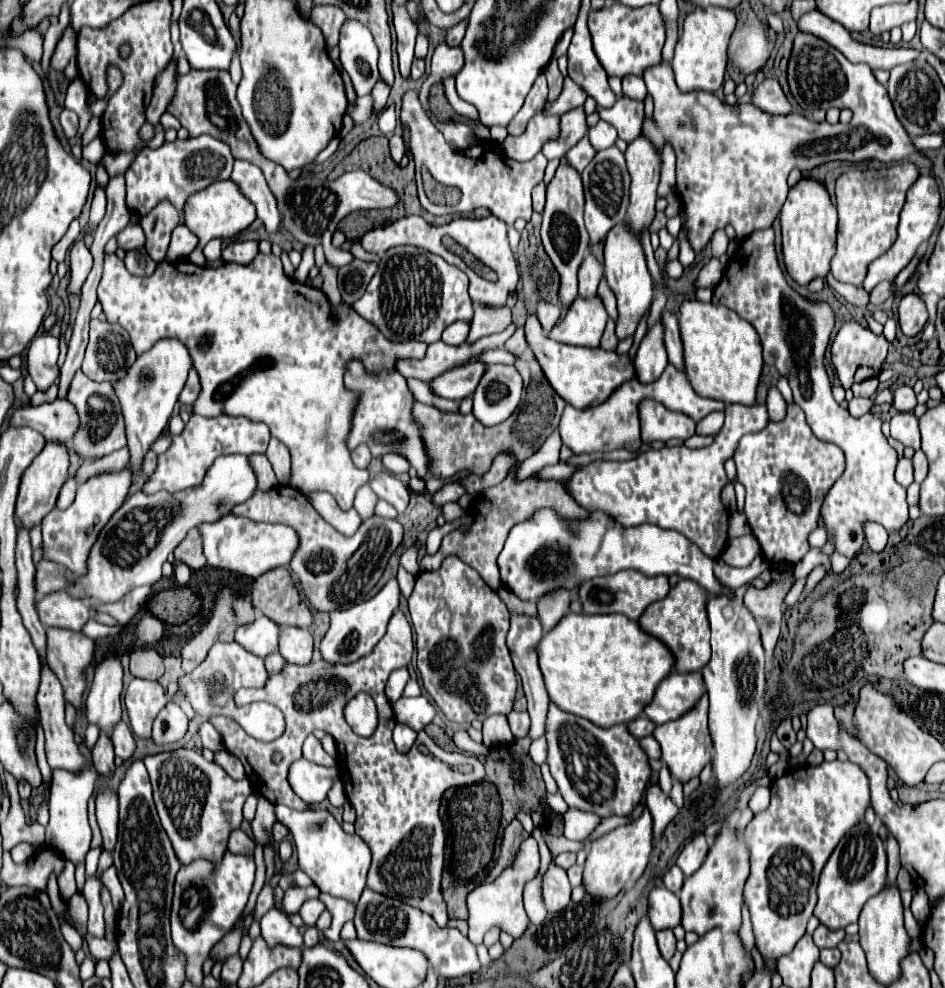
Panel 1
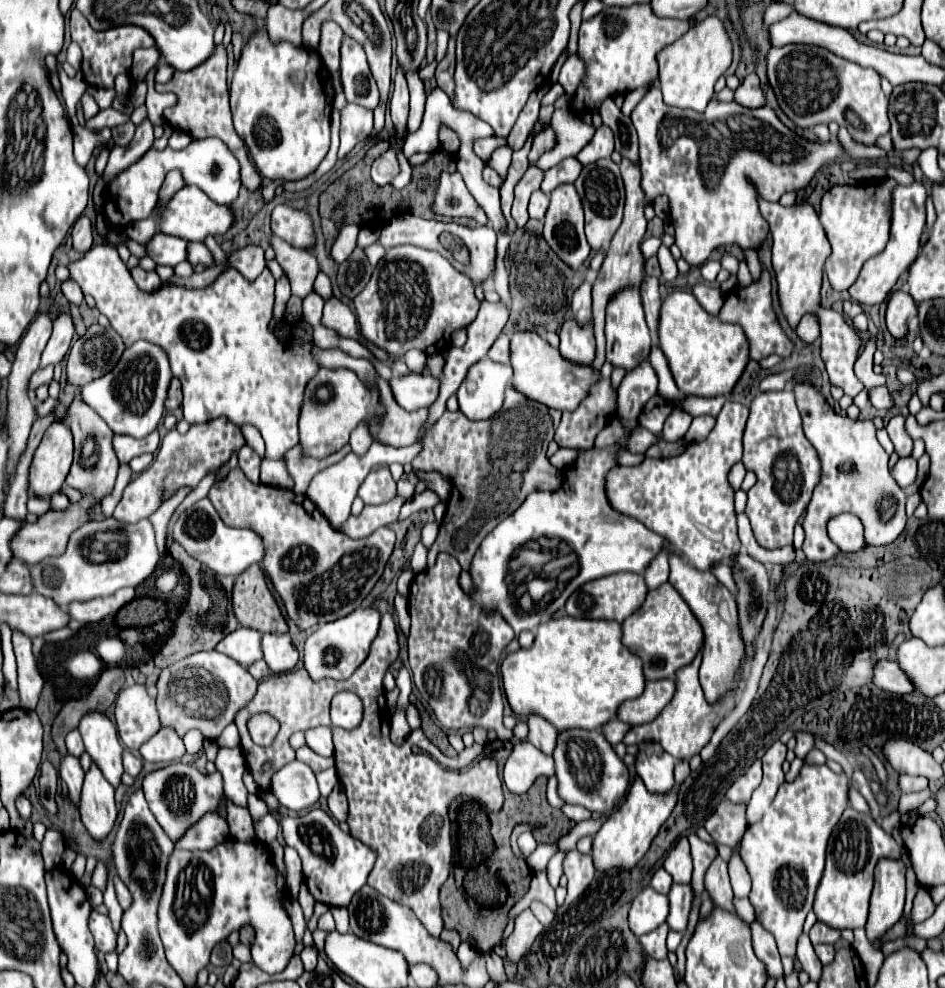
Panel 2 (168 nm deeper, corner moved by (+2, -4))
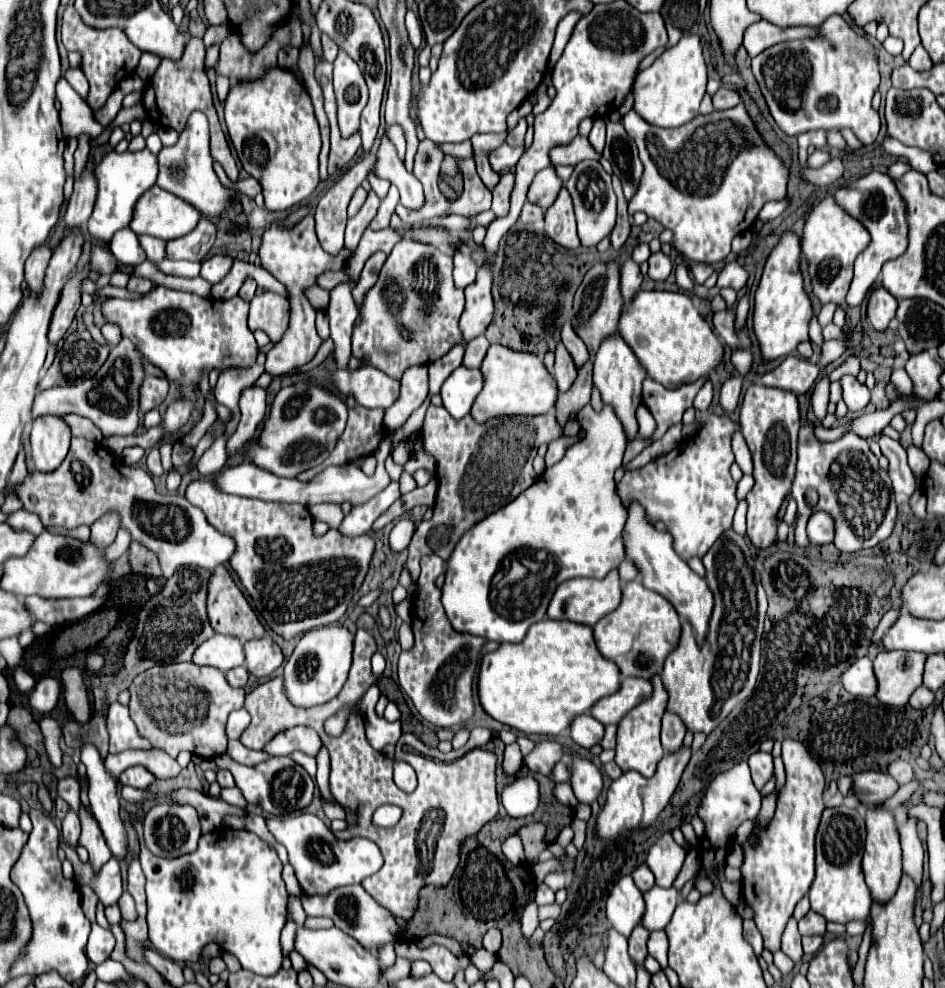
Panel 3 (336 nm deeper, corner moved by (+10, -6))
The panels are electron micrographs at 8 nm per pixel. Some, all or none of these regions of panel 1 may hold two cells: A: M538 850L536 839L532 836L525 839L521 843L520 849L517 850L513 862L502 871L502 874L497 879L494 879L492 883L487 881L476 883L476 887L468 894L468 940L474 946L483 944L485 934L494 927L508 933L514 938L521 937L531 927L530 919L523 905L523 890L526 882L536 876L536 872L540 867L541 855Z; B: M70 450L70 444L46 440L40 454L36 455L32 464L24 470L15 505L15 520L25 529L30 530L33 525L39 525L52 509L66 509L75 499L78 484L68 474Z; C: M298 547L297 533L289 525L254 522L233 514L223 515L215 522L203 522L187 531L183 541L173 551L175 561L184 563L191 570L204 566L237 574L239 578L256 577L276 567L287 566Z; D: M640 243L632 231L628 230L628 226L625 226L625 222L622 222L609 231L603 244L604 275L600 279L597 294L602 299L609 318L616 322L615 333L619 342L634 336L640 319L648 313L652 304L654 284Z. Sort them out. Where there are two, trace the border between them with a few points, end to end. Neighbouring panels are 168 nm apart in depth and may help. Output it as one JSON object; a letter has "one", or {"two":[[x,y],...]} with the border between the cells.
{"A":"one","B":{"two":[[69,476],[59,489],[54,504],[55,507]]},"C":{"two":[[196,528],[201,541],[202,554],[207,565]]},"D":{"two":[[604,274],[604,278],[613,292],[617,304],[616,321]]}}

